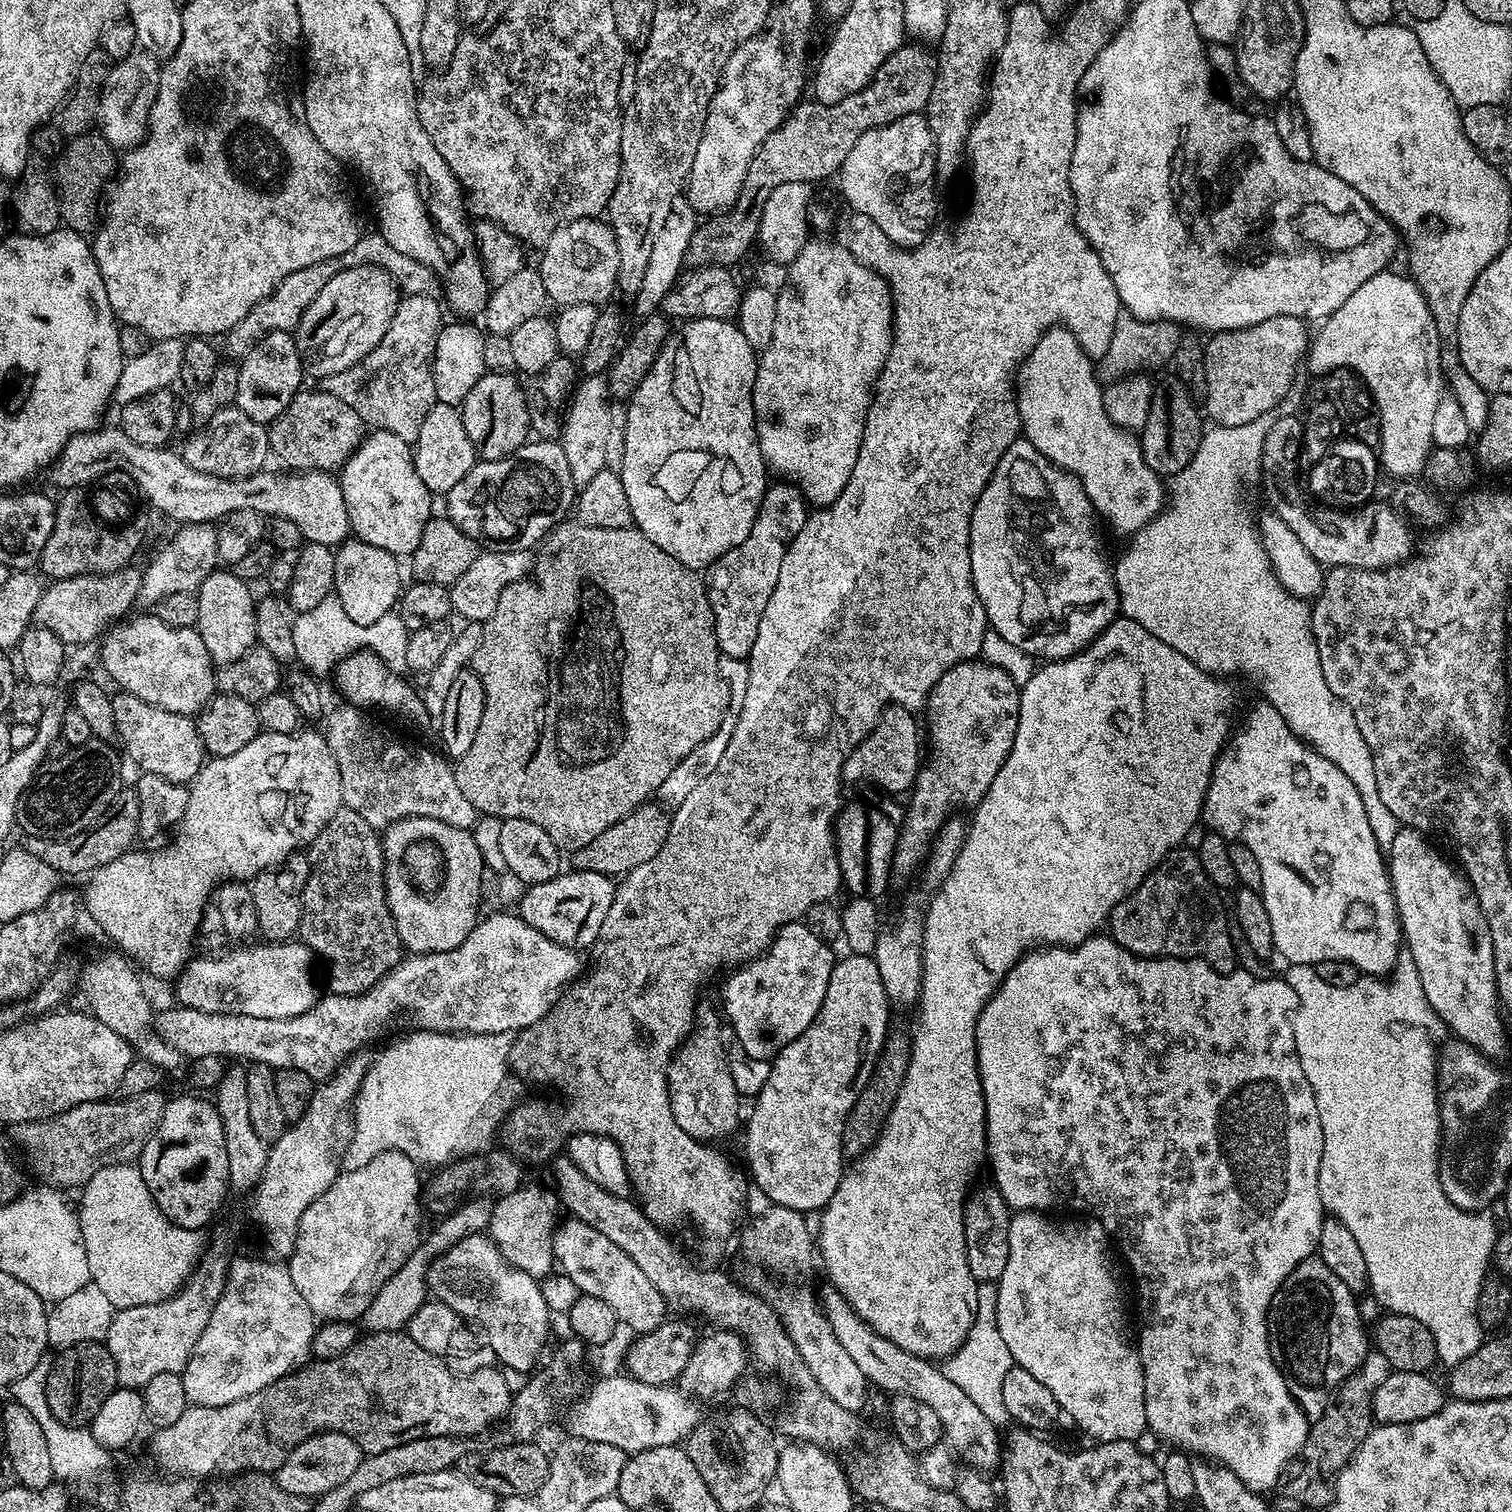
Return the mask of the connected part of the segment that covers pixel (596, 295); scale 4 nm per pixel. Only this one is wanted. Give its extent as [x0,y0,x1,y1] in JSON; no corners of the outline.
[538,216,618,306]

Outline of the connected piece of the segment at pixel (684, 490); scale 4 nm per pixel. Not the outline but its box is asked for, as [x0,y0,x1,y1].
[618,318,770,570]

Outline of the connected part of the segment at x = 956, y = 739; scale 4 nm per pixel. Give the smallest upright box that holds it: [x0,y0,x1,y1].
[892,658,1021,881]

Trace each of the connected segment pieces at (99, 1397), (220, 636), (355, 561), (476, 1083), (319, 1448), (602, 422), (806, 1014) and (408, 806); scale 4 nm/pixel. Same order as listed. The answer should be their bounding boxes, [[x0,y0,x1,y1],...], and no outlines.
[[44,1340,117,1428],[195,571,257,665],[333,538,404,629],[342,1030,525,1169],[274,1432,365,1498],[560,375,612,488],[722,923,837,1061],[324,704,478,830]]

